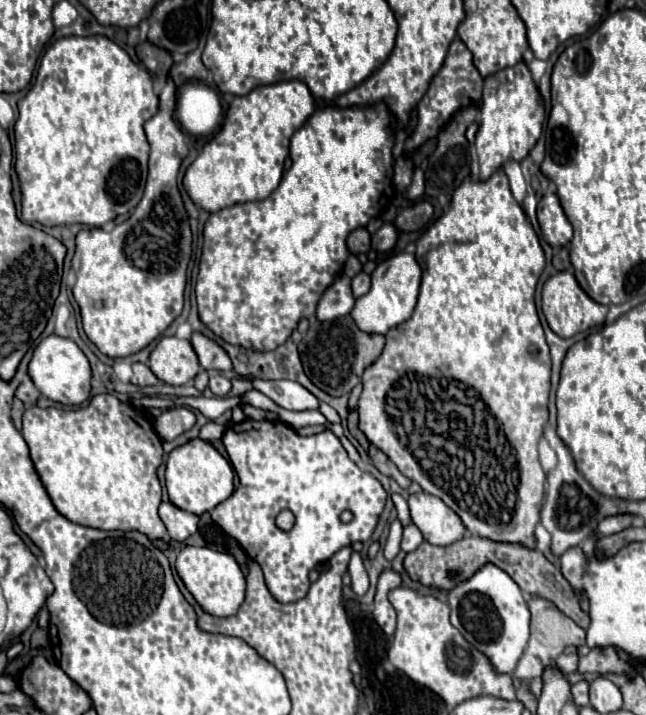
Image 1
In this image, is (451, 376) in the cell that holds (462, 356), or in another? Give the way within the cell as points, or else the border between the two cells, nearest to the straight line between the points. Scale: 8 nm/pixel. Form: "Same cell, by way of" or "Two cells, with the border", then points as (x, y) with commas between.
Same cell, by way of (467, 368)

